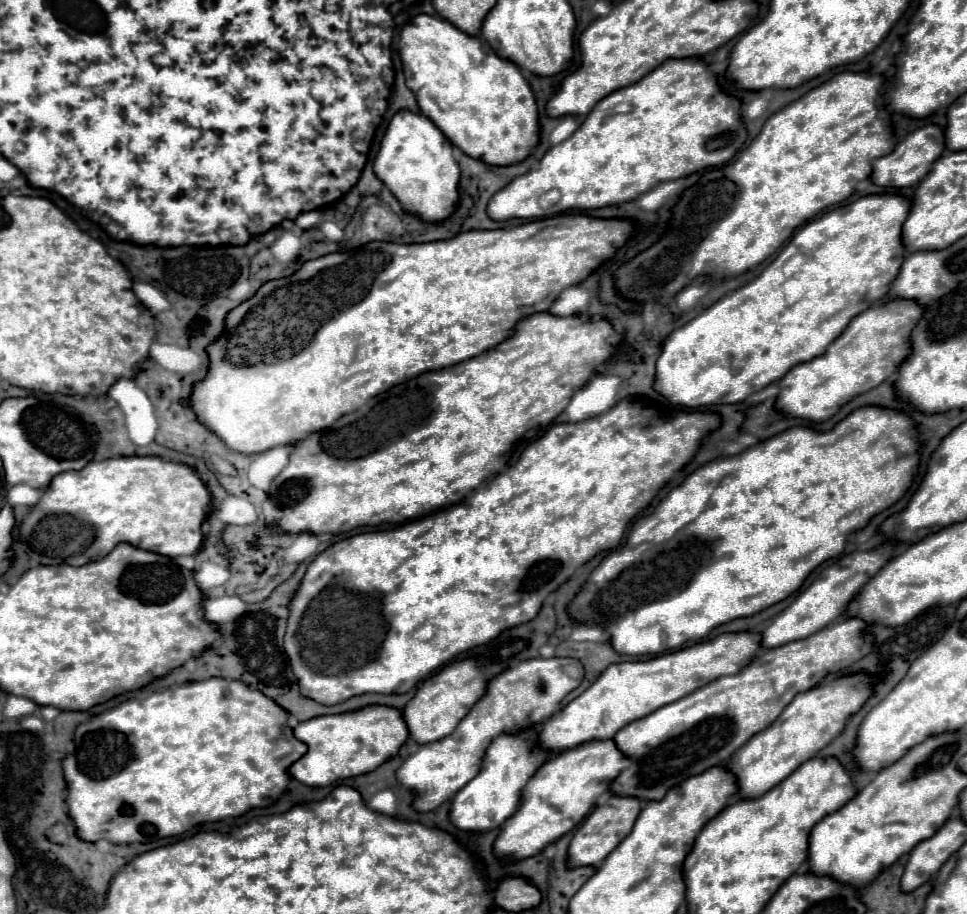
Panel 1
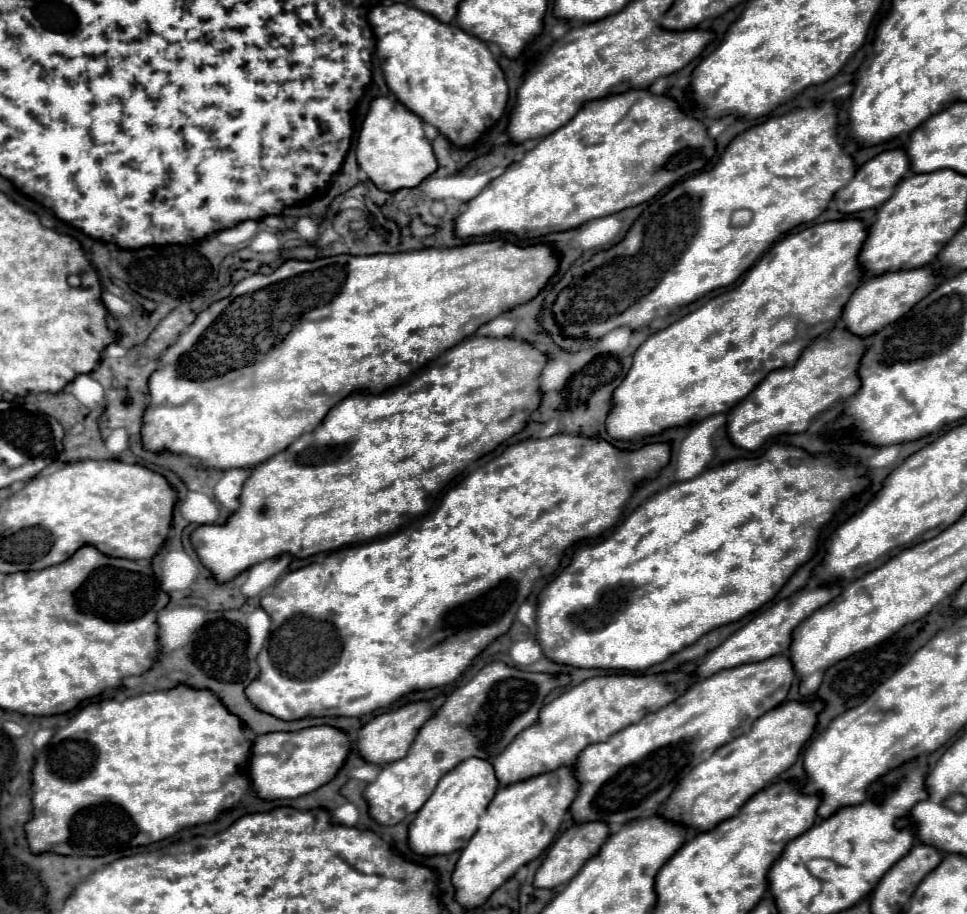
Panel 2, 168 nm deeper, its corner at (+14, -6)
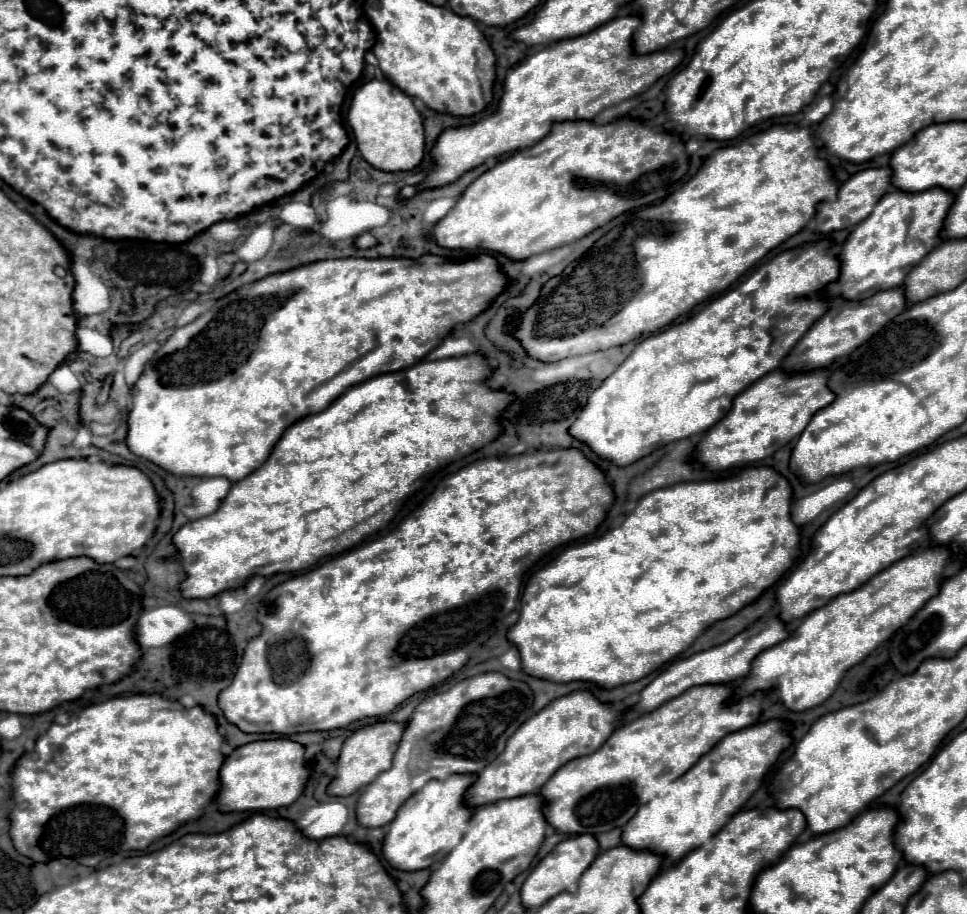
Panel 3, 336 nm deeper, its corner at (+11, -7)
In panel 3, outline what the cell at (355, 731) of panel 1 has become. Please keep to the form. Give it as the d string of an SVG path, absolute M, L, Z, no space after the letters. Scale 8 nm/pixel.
M260 740L236 748L220 766L220 794L216 806L220 812L274 810L290 806L300 794L310 776L310 766L304 760L304 746L286 740Z

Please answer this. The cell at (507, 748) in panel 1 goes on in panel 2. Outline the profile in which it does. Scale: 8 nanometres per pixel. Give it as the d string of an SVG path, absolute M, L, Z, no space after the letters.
M471 757L451 769L437 785L429 801L417 811L409 825L409 845L417 855L447 855L465 847L465 841L477 833L477 821L485 813L489 801L497 793L497 777L493 777L493 765Z

